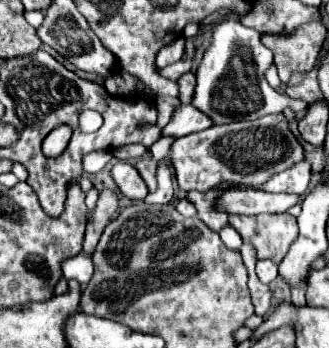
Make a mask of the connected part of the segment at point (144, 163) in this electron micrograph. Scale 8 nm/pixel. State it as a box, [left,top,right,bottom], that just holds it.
[136,155,158,193]

